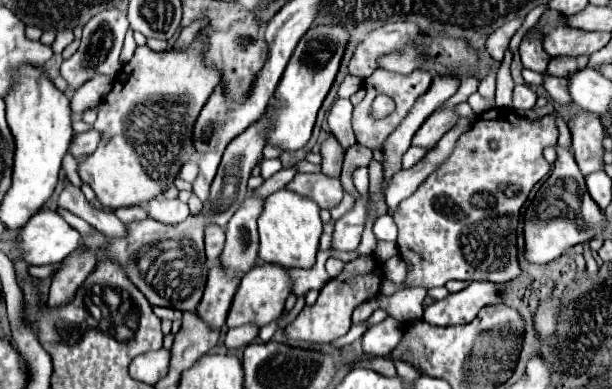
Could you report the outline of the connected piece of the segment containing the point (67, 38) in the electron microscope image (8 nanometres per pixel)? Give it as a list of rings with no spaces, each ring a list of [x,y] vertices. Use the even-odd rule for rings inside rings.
[[[66,29],[57,34],[55,41],[51,45],[53,52],[62,52],[70,42],[74,40],[74,34],[71,29]]]

